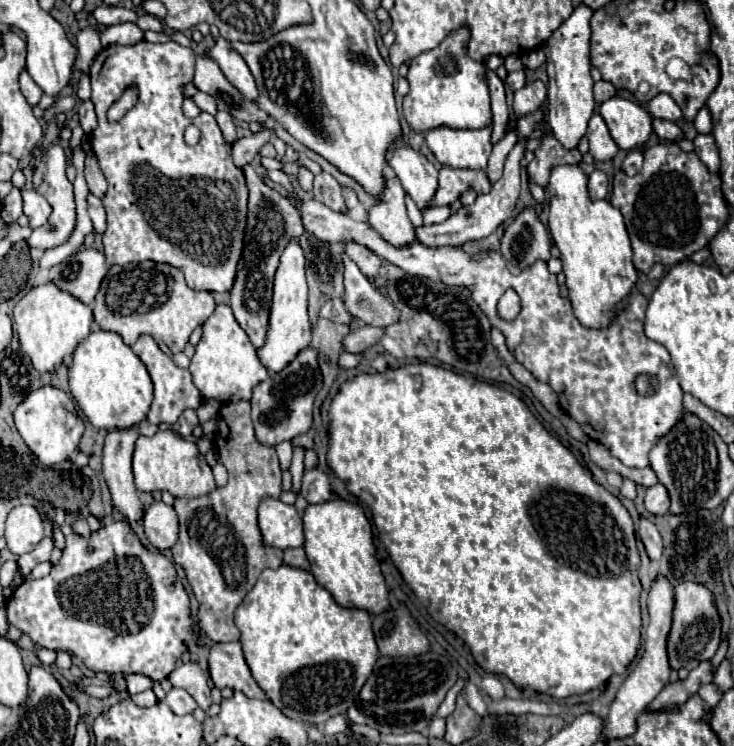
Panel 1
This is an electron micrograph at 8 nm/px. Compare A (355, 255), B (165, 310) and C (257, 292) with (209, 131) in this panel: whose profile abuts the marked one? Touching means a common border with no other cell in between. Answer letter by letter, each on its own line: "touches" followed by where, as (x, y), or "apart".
A: apart
B: touches (169, 265)
C: touches (245, 229)

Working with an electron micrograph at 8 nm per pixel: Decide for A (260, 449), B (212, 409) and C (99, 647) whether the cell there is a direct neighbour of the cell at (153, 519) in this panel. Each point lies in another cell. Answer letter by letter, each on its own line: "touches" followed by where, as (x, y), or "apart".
A: touches (178, 525)
B: apart
C: touches (157, 549)

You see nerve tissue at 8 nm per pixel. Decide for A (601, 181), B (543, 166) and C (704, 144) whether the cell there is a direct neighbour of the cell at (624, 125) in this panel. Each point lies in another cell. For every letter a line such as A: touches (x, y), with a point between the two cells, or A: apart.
A: apart
B: apart
C: apart

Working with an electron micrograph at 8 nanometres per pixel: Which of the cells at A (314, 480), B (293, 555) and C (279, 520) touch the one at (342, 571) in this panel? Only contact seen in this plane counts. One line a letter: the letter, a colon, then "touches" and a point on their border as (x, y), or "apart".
A: touches (322, 502)
B: touches (306, 557)
C: touches (303, 532)

